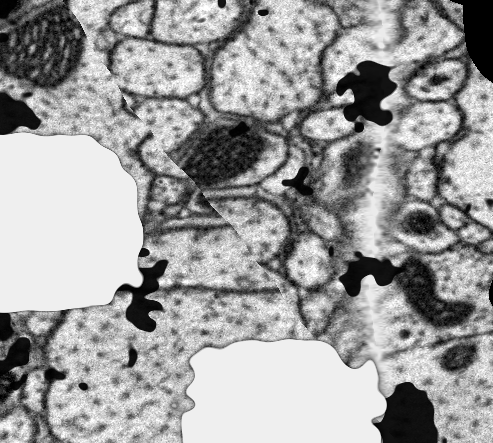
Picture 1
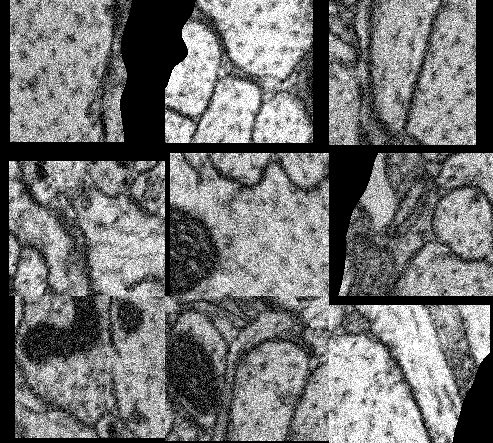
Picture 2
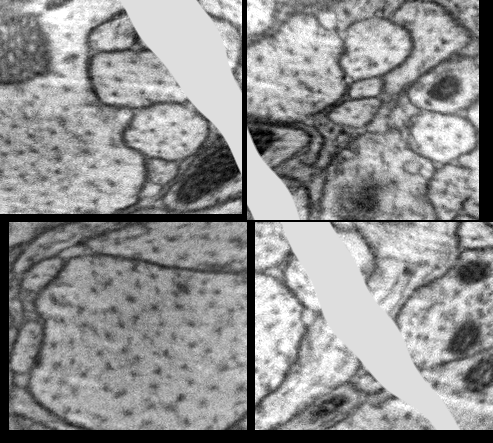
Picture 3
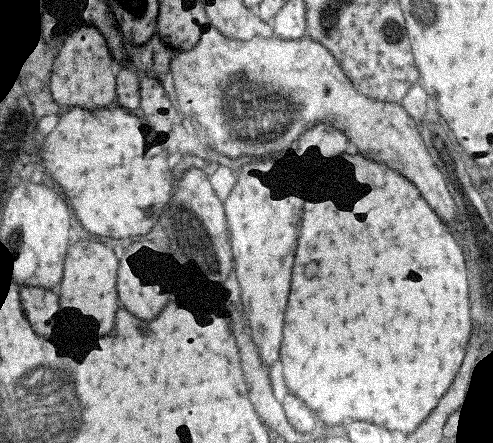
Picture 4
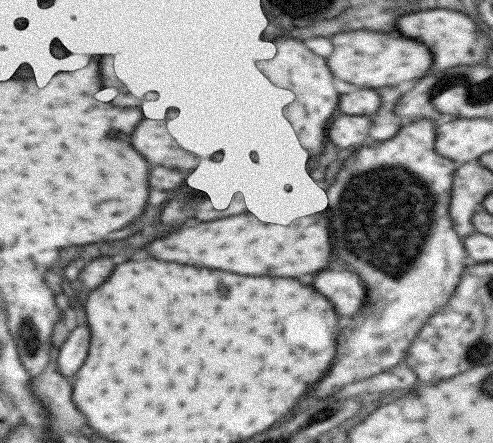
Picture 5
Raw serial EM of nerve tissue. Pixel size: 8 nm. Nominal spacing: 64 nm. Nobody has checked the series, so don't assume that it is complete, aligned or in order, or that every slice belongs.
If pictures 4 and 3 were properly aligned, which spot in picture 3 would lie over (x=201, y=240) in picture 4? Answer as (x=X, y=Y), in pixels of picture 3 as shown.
(x=214, y=180)

